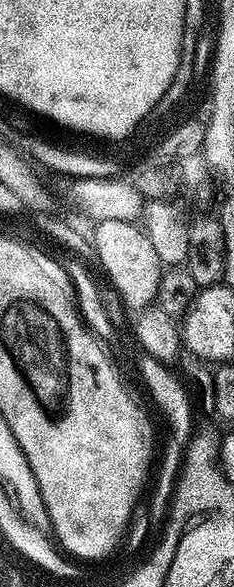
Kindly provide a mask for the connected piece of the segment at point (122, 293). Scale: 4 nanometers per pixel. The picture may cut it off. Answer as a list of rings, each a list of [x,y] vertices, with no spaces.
[[[106,219],[99,222],[95,226],[96,239],[94,238],[94,246],[98,259],[100,260],[99,268],[112,280],[111,288],[118,294],[121,302],[125,306],[128,305],[135,311],[143,311],[157,300],[160,292],[160,279],[162,276],[162,266],[158,259],[158,251],[154,251],[154,243],[150,243],[148,234],[137,222],[123,222],[121,220]]]

